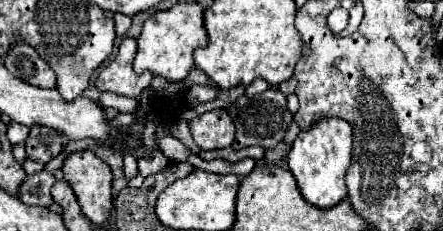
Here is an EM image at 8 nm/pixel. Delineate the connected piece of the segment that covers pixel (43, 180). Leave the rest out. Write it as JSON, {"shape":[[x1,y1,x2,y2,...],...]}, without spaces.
{"shape":[[45,170,39,174,25,176,25,182,21,182,21,186,17,190,17,198,29,206,49,206,49,204,53,204,51,192,49,192,53,184,55,184,53,174,49,174]]}

